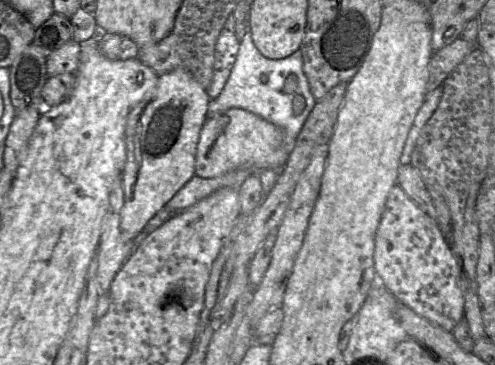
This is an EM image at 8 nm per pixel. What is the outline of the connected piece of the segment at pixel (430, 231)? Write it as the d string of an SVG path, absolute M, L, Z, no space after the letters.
M394 185L386 200L374 241L377 278L401 303L428 321L452 332L464 317L459 268L438 223Z

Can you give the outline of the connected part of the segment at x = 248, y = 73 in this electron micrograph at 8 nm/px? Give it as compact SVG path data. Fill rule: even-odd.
M247 15L247 18L245 18L245 34L240 40L235 63L220 94L215 99L210 100L208 115L217 114L230 108L241 108L275 124L284 131L286 137L295 139L316 100L310 91L307 77L303 71L301 50L298 49L283 59L264 57L253 43ZM261 75L267 76L266 82L261 81ZM289 75L296 76L296 88L293 93L283 91L284 83ZM296 95L304 98L303 109L300 113L297 113L297 108L292 106Z

